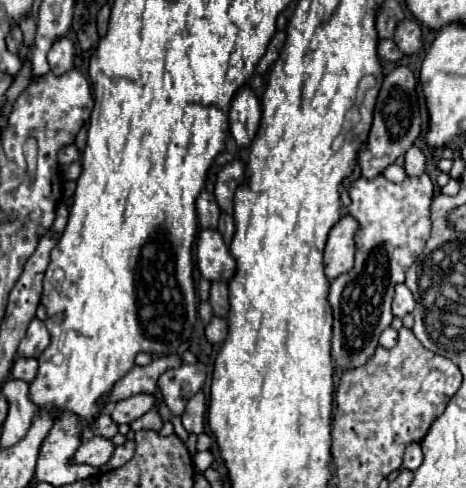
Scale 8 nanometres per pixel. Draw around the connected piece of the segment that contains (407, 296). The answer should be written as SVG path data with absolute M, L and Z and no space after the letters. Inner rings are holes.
M396 284L396 294L394 294L394 302L392 302L392 314L402 318L404 314L412 312L412 308L416 306L412 292L406 288L406 284Z

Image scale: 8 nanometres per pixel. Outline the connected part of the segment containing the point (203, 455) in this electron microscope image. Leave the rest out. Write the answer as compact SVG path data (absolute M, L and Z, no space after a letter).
M208 450L206 452L196 452L194 458L192 458L192 464L194 464L196 472L204 472L212 464L212 454Z

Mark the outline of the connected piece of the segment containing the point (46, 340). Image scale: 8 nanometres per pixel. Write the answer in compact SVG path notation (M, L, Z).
M34 318L32 324L28 326L28 332L24 336L24 340L18 346L18 356L24 358L38 358L50 344L50 332L44 326L42 320Z

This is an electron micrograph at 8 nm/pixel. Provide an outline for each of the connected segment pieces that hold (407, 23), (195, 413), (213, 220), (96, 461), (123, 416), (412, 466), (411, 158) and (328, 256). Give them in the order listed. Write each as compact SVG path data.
M400 20L394 32L394 42L404 54L414 54L422 48L422 30L416 20Z
M198 392L192 400L188 400L186 410L182 414L182 424L186 432L196 436L204 432L204 412L206 412L206 400L204 400L204 394Z
M202 190L198 194L198 198L196 198L196 214L198 214L200 228L216 228L218 216L220 216L220 208L218 208L216 198L212 196L212 192Z
M94 436L88 442L82 440L82 444L78 446L78 450L72 456L72 462L74 464L90 464L90 466L100 468L108 462L112 452L114 452L114 444L110 440Z
M136 394L124 400L118 400L116 406L112 406L112 420L116 424L130 424L132 420L140 418L142 414L146 414L150 408L154 406L154 396L150 394Z
M412 442L412 444L408 444L408 448L404 452L404 464L402 464L402 468L414 472L420 464L422 464L422 448L420 448L418 442Z
M412 146L412 148L406 152L404 158L406 158L404 170L406 170L408 176L420 176L420 174L424 172L424 162L426 162L426 158L424 158L424 154L422 154L420 148Z
M344 214L332 226L324 248L324 274L328 280L334 280L352 268L356 250L352 244L352 232L356 232L356 220L352 220L348 214Z

